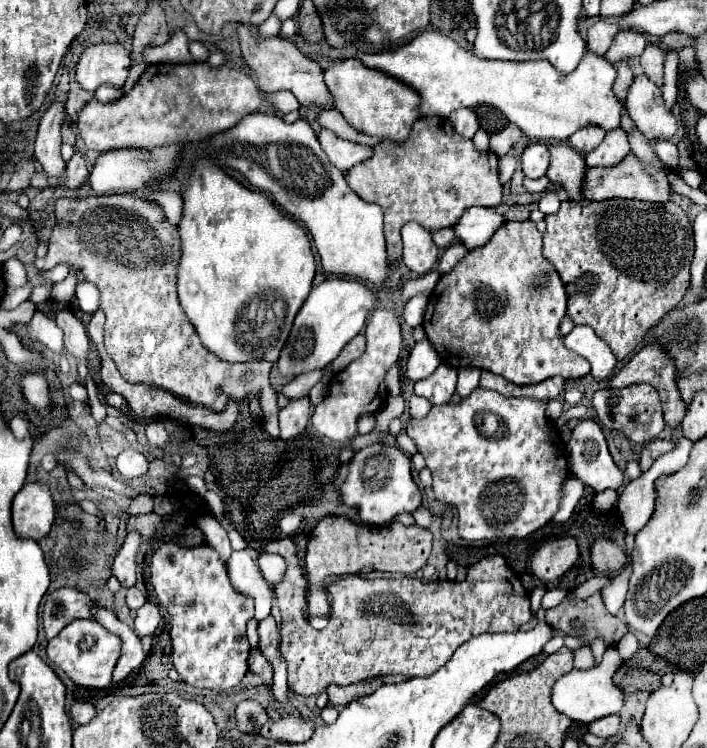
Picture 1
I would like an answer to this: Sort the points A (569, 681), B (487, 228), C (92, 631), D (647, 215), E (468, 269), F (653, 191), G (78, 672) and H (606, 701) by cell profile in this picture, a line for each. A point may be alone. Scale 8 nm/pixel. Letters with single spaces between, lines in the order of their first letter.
A H
B
C G
D
E
F

